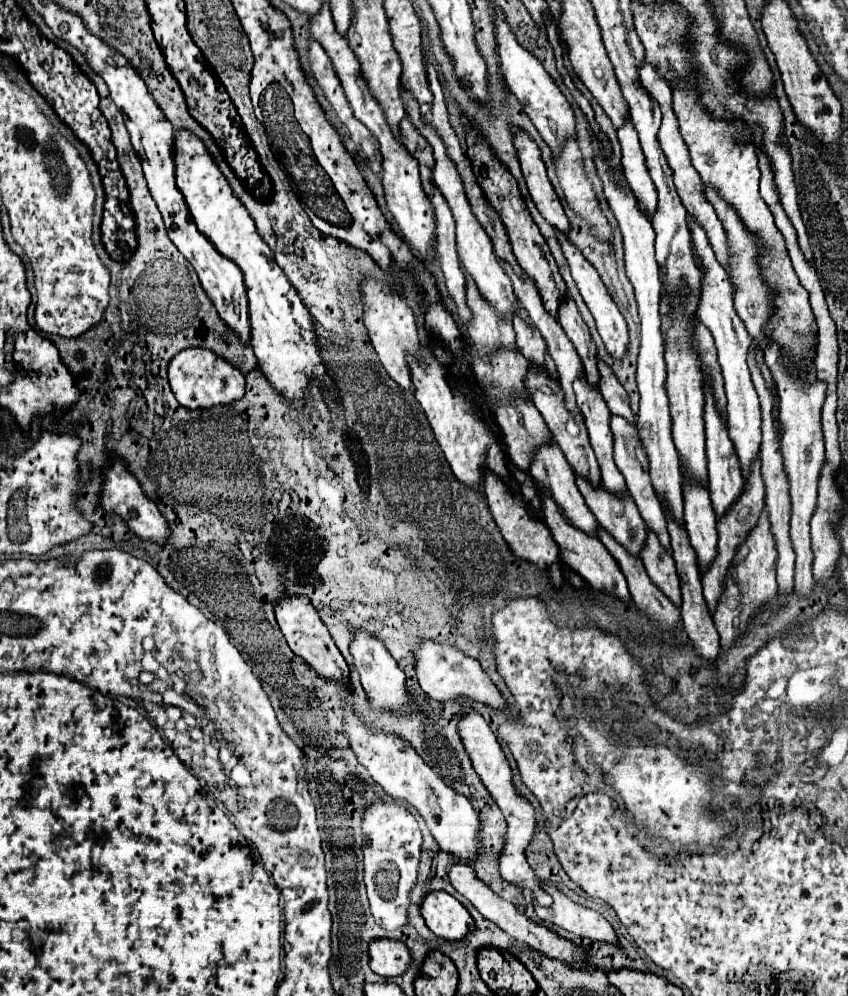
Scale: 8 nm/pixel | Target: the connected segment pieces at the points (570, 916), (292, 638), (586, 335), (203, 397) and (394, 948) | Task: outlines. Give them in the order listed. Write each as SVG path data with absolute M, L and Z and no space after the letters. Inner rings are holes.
M544 883L544 889L552 895L554 903L548 909L536 907L536 915L540 921L566 929L566 931L574 933L576 937L586 937L586 939L598 941L598 943L612 943L614 947L622 949L612 925L600 913L574 903L562 891L558 891L554 885Z
M292 597L292 599L282 599L276 605L276 621L290 645L290 649L294 651L294 655L302 657L306 663L310 663L310 667L318 673L324 675L324 679L336 679L338 683L342 683L344 687L350 689L350 667L344 661L342 653L338 651L338 647L334 645L326 625L320 621L318 611L310 605L310 601L306 597Z
M570 297L558 309L558 323L562 325L568 339L574 343L576 353L580 355L588 383L598 389L600 373L598 373L598 361L596 361L596 345L590 337L590 331L588 331L584 319L580 317L580 313Z
M186 349L170 361L168 367L170 387L178 403L186 409L208 409L214 405L228 405L244 395L244 375L232 367L226 359L218 357L208 349Z
M376 939L370 943L370 967L374 973L392 979L404 975L412 965L412 953L404 943L392 939Z

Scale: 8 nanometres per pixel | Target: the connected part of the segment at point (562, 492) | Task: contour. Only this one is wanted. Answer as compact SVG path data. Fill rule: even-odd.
M554 443L548 445L548 447L540 447L540 451L536 453L536 457L532 461L530 475L556 501L556 505L562 511L562 515L568 517L568 523L572 523L572 527L576 527L576 529L592 535L592 537L598 537L598 521L592 515L592 511L588 509L588 505L584 503L584 497L580 495L580 491L576 487L576 475L572 471L572 467L568 465L564 453L558 447L554 447Z

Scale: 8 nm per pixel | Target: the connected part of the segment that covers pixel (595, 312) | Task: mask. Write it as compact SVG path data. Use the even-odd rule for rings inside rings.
M558 233L558 241L562 243L562 249L564 249L564 255L568 259L568 265L570 265L570 271L572 271L572 279L576 281L576 287L580 289L580 295L584 299L584 303L588 305L594 321L596 321L596 327L598 327L598 333L606 345L606 351L614 357L614 359L624 359L624 355L628 353L628 325L624 321L624 317L620 315L616 303L612 301L612 297L608 295L602 279L598 277L596 269L582 257L582 253L578 249L572 247L572 243L568 241L568 237L564 233Z

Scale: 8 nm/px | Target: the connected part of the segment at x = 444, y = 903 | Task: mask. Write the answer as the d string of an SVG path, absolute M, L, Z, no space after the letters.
M444 891L426 895L426 899L422 901L422 917L428 929L442 939L456 941L476 931L476 923L466 907Z

